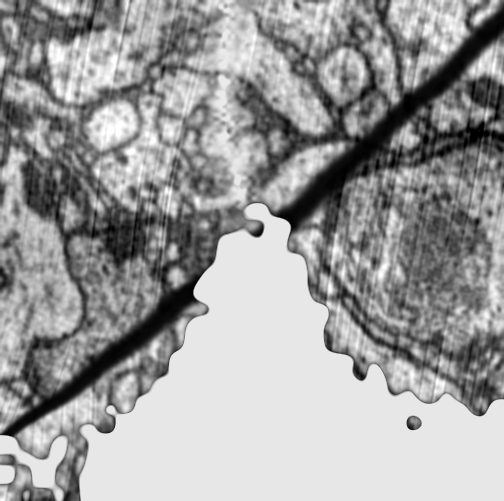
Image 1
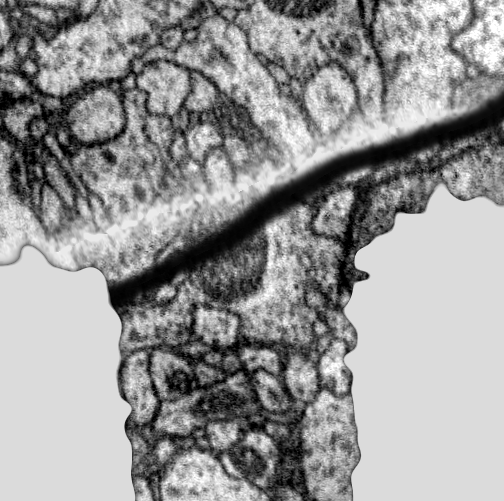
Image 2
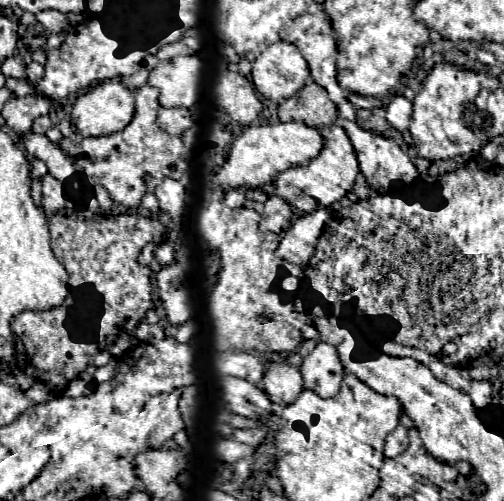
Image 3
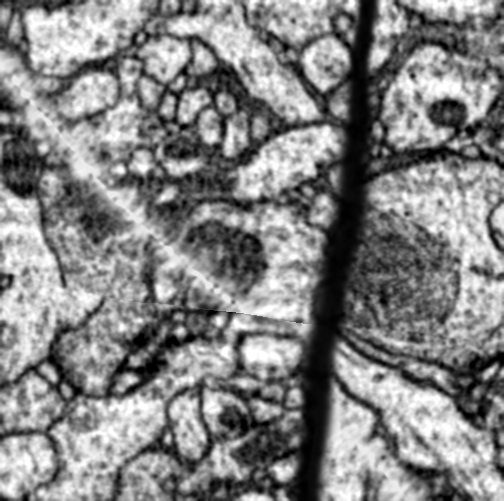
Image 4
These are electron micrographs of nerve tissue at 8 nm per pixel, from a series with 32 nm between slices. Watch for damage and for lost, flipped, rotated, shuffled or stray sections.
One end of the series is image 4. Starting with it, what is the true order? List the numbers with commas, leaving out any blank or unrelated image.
4, 1, 2, 3

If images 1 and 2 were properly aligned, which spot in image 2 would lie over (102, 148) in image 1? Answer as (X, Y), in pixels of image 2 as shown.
(87, 142)

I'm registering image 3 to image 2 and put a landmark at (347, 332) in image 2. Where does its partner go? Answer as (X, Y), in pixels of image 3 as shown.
(335, 335)

